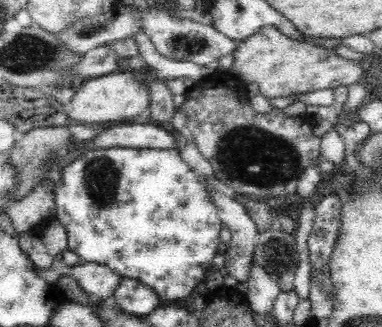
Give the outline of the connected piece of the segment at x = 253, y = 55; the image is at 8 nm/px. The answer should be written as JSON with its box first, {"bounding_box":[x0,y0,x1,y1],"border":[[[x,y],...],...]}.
{"bounding_box":[229,27,363,97],"border":[[[262,27],[250,38],[241,41],[235,50],[235,63],[229,72],[245,84],[259,83],[265,97],[291,97],[299,92],[351,87],[363,79],[363,68],[358,61],[346,60],[334,49],[325,49],[304,41],[289,39],[277,27]]]}

